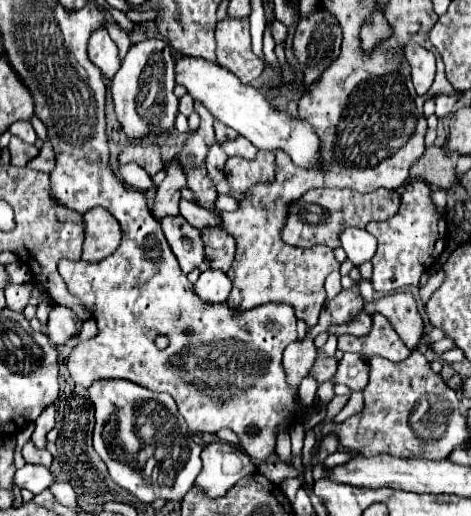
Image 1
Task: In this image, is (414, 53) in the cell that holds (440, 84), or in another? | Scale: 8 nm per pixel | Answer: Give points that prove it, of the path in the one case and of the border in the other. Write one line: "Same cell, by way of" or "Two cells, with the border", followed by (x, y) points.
Two cells, with the border (428, 46), (428, 48), (434, 53), (435, 61), (437, 64), (437, 70), (435, 73), (435, 78), (432, 86)

